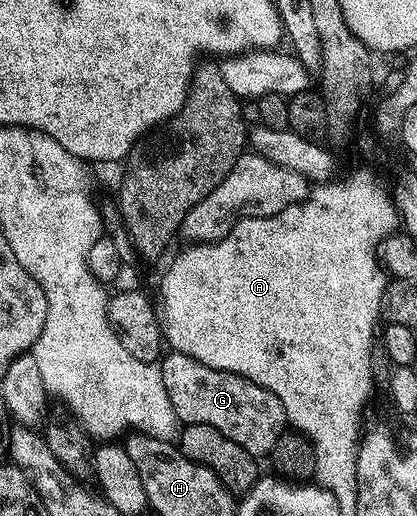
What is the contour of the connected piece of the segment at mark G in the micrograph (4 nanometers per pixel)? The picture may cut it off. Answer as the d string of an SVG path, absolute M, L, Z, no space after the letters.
M174 352L164 353L158 367L161 380L165 380L169 404L173 404L173 412L180 423L188 426L213 424L217 432L225 432L229 440L241 444L245 452L256 456L270 455L277 440L288 429L287 413L279 397L269 392L269 388L253 384L253 380L233 372L209 368L193 360L193 356Z

